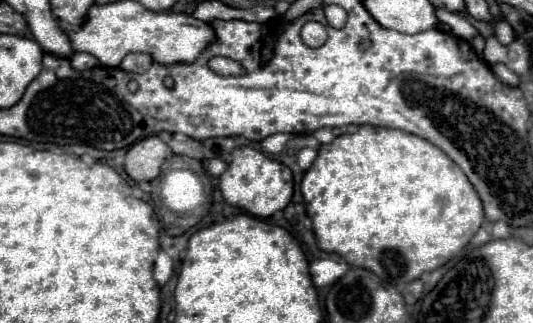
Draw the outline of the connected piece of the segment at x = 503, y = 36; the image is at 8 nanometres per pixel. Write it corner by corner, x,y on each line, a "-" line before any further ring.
501,20
499,24
495,24
495,36
501,44
511,44
513,42
513,28
509,28
509,24
505,20

